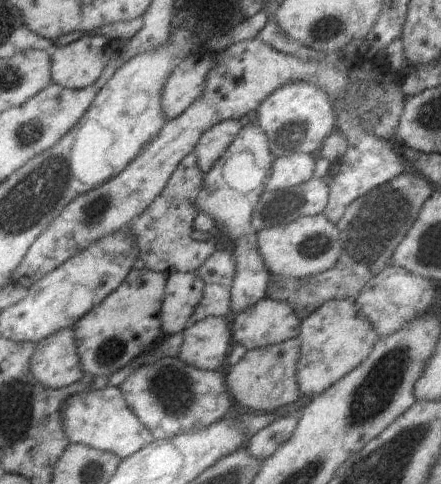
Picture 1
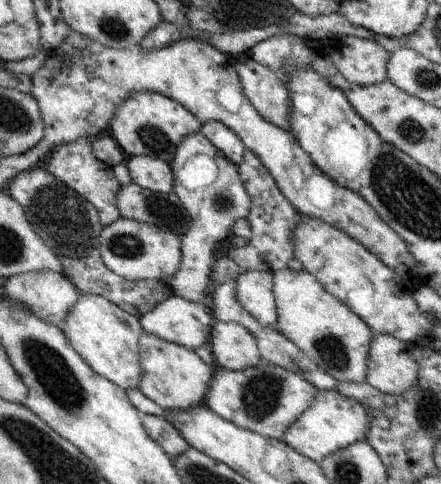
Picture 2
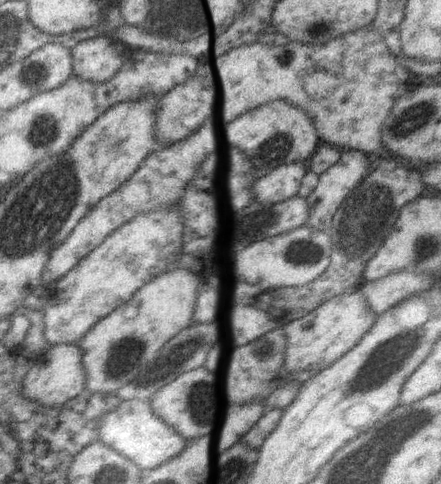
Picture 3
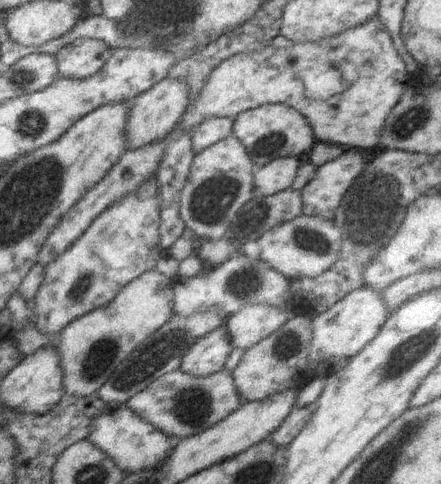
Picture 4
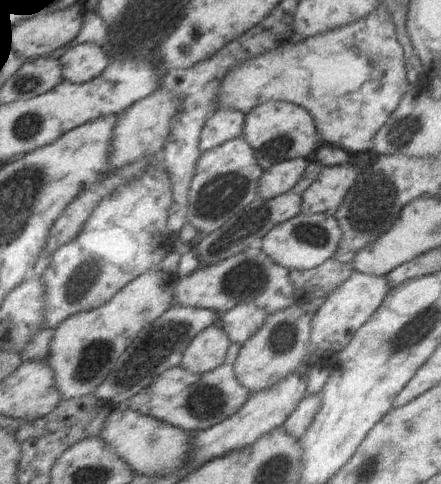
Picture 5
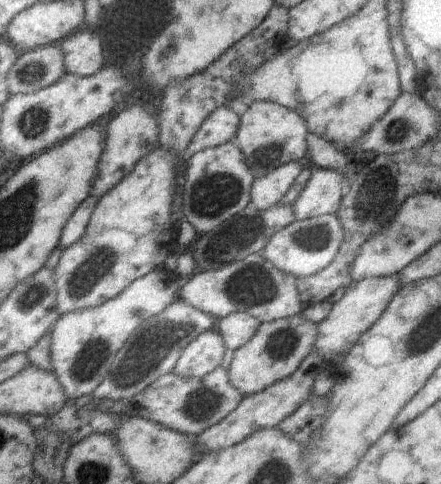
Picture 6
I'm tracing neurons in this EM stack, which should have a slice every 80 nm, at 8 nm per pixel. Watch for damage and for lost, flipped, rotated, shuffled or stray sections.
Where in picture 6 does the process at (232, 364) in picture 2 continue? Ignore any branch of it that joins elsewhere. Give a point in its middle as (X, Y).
(204, 355)

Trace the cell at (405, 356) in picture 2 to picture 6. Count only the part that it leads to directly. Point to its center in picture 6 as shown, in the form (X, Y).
(32, 391)

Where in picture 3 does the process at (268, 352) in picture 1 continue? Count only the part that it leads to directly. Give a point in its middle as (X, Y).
(251, 373)

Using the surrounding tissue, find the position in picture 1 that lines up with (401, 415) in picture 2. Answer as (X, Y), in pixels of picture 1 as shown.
(39, 415)

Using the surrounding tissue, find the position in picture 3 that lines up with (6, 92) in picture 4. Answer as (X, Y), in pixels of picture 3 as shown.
(21, 90)

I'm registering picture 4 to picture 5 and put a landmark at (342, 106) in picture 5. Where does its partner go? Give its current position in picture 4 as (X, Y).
(334, 105)

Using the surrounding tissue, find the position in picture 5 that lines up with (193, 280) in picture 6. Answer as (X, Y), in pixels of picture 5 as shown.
(192, 279)

